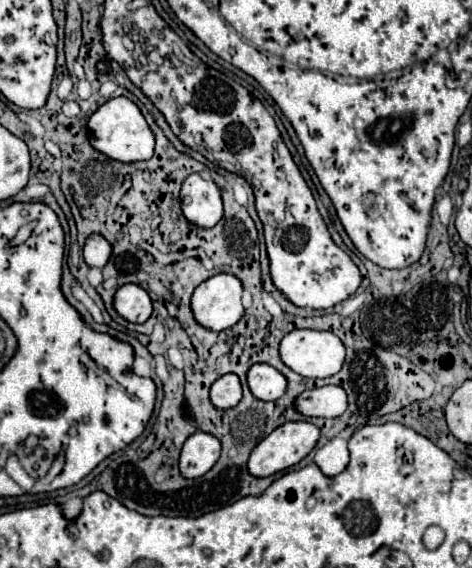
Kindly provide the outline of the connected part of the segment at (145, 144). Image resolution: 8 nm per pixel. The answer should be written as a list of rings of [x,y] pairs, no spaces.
[[[113,97],[107,103],[103,103],[91,115],[89,131],[91,131],[91,145],[111,159],[131,163],[131,161],[145,161],[145,159],[153,157],[155,135],[149,129],[139,107],[127,97]]]

